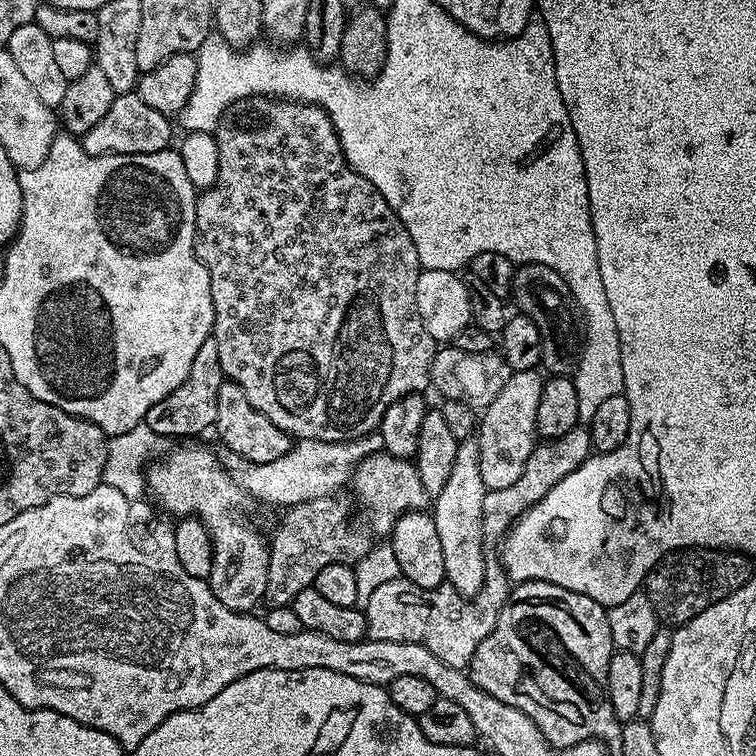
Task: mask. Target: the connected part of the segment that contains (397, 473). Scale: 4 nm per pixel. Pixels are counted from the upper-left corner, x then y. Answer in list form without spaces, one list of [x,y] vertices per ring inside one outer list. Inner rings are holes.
[[[383,450],[365,457],[356,465],[350,479],[351,488],[352,500],[356,503],[357,530],[372,531],[374,535],[382,536],[378,538],[387,537],[398,518],[402,518],[408,512],[427,509],[430,504],[428,491],[415,463],[411,459],[403,460]]]

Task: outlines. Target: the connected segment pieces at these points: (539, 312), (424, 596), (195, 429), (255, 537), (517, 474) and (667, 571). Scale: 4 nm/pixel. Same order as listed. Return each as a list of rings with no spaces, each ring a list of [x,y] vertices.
[[[522,264],[515,269],[510,300],[517,304],[519,315],[529,316],[544,334],[540,363],[545,373],[554,376],[572,376],[580,361],[582,332],[578,327],[578,312],[566,282],[541,264]]]
[[[496,562],[488,563],[484,584],[480,587],[479,594],[471,598],[454,591],[450,586],[419,588],[414,586],[414,582],[397,578],[383,583],[371,594],[369,606],[363,611],[368,623],[368,636],[382,642],[414,642],[418,646],[426,646],[426,650],[430,650],[430,654],[434,654],[434,658],[440,658],[446,666],[464,670],[474,658],[474,650],[478,650],[482,638],[486,638],[486,634],[494,630],[498,614],[508,600],[509,591],[510,584],[504,575],[504,569]]]
[[[212,335],[202,342],[198,354],[194,354],[194,362],[190,362],[190,374],[162,402],[154,402],[150,410],[146,410],[144,425],[161,438],[167,436],[184,436],[180,438],[200,438],[204,431],[211,429],[218,418],[218,390],[222,390],[226,377],[222,370],[222,361],[218,359],[218,342]]]
[[[200,442],[181,444],[184,445],[174,449],[165,460],[158,458],[149,463],[147,491],[160,496],[161,506],[173,512],[176,518],[195,518],[203,522],[208,537],[212,539],[212,569],[208,585],[222,606],[235,612],[251,613],[255,609],[252,607],[261,603],[266,594],[269,541],[263,540],[244,517],[245,489],[232,481],[226,469],[219,468],[219,458],[210,449],[203,448]]]
[[[539,371],[512,372],[506,386],[502,386],[498,398],[494,398],[494,402],[490,402],[490,406],[483,409],[478,420],[478,439],[482,482],[487,491],[514,486],[514,482],[522,478],[526,470],[526,458],[530,458],[538,443],[536,419],[538,398],[542,398],[543,385],[544,380]]]
[[[685,548],[669,552],[660,563],[655,564],[642,588],[648,593],[650,606],[654,606],[657,621],[679,626],[702,614],[706,606],[746,586],[746,582],[754,576],[748,564],[751,564],[749,557],[742,552],[730,552],[723,548]]]

